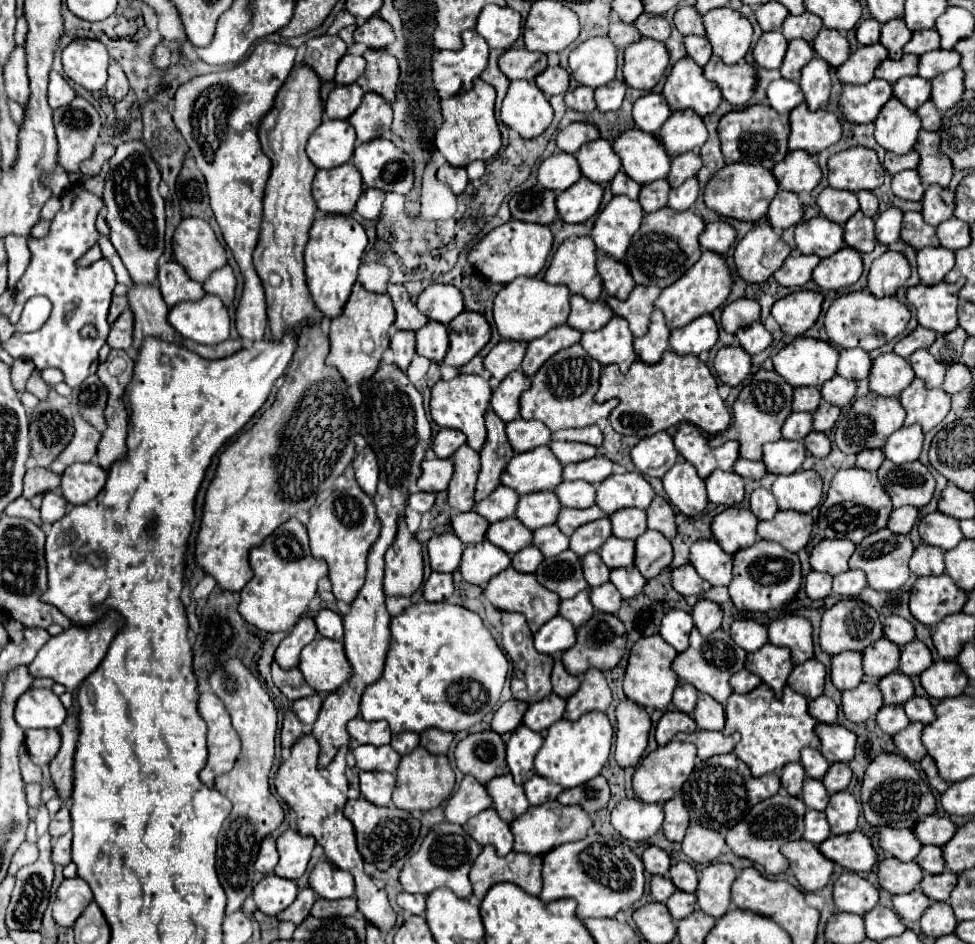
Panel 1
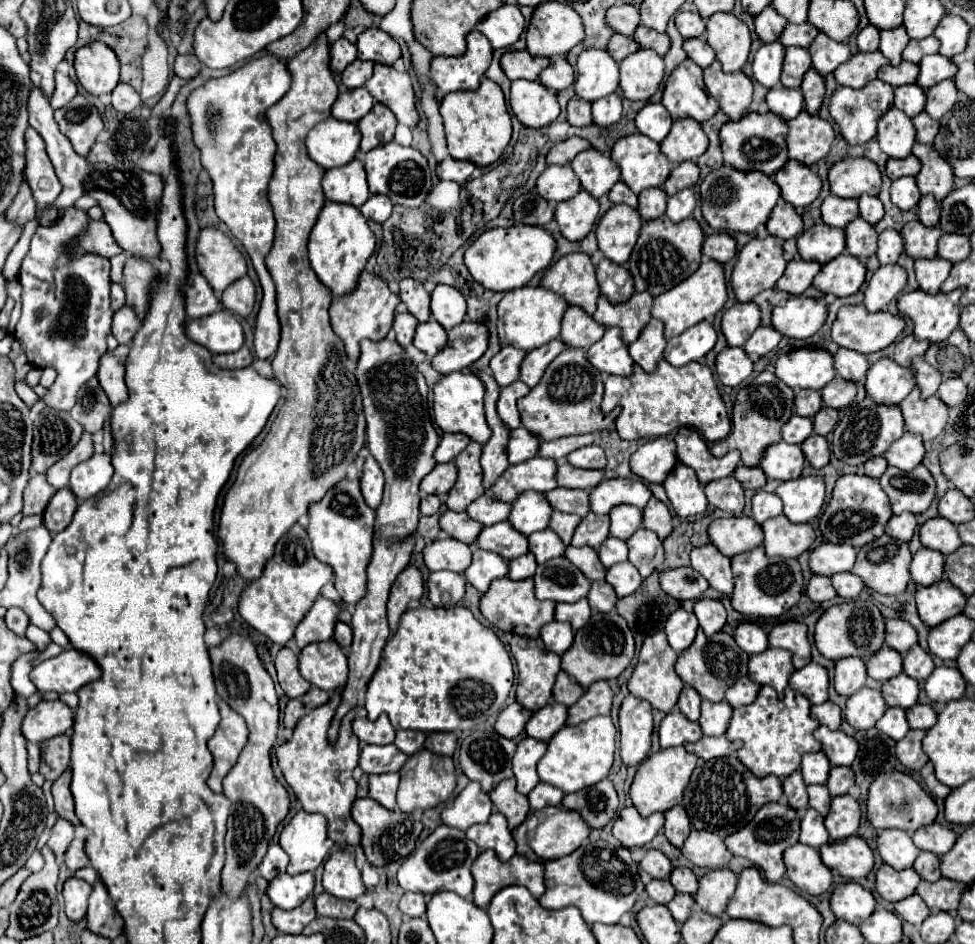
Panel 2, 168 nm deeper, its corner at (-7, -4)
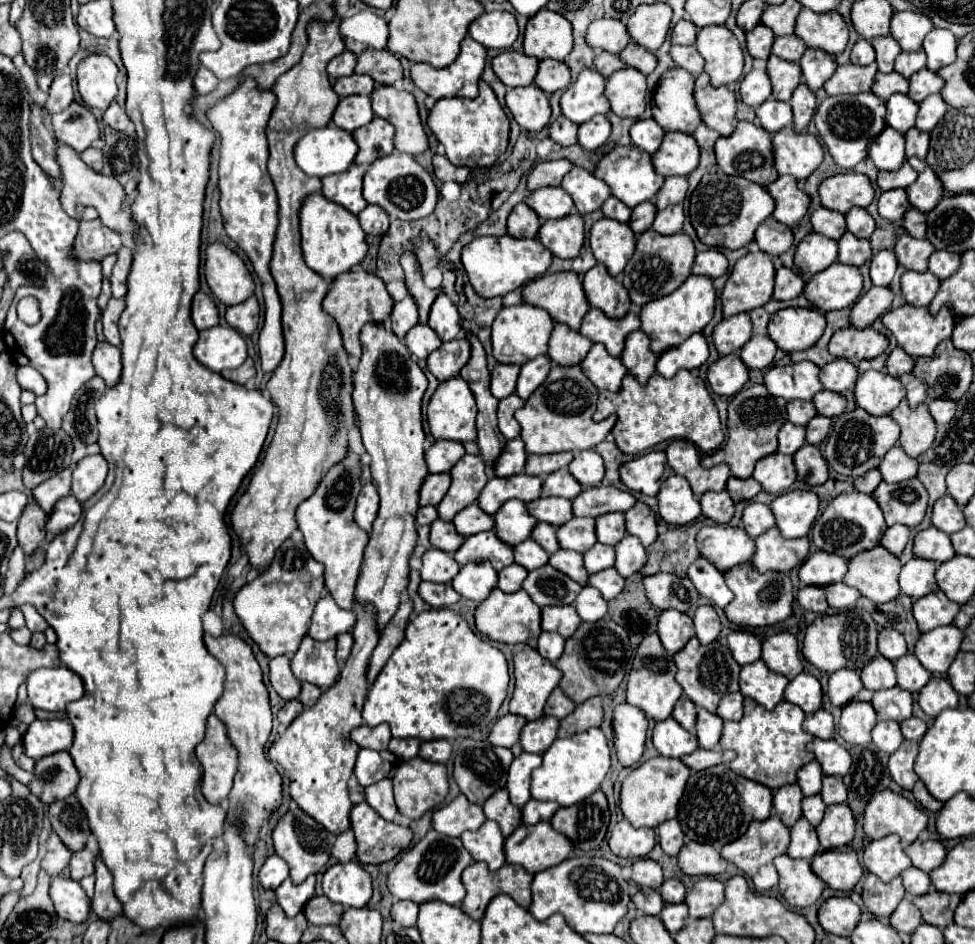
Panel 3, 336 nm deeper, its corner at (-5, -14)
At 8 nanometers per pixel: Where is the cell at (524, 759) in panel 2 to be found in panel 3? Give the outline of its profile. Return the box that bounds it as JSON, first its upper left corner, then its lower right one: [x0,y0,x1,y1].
[507,752,541,806]

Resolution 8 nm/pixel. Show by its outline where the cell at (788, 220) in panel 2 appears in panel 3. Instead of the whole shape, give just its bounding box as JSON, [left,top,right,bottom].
[757,218,793,256]

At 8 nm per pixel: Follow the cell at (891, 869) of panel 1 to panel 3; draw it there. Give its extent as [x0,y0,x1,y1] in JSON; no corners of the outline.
[863,874,905,918]

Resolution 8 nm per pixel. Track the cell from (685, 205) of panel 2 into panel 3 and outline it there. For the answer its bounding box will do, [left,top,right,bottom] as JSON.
[653,204,685,234]

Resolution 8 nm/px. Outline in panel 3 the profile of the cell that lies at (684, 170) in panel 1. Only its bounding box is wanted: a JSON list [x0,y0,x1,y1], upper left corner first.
[655,176,687,210]

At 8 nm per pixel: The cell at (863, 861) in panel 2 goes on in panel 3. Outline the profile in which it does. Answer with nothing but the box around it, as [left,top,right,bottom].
[811,846,861,892]

